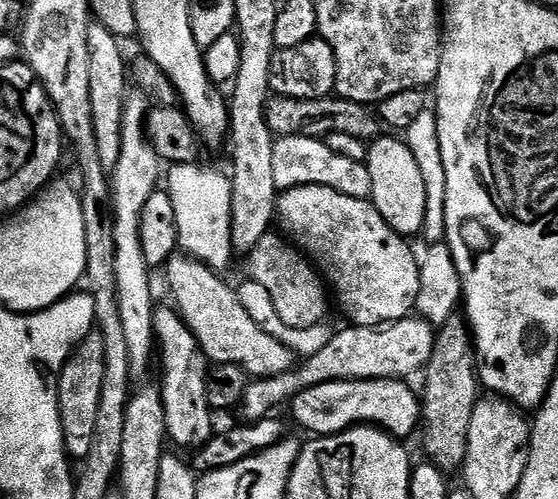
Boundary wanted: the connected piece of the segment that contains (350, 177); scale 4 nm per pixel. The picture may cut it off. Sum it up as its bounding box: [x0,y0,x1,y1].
[272,137,372,199]

